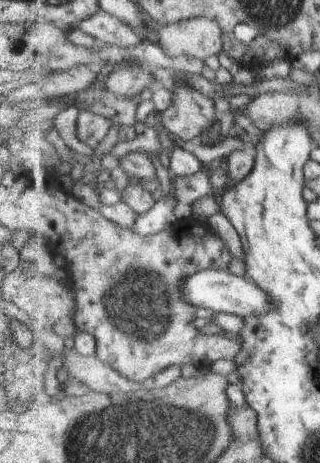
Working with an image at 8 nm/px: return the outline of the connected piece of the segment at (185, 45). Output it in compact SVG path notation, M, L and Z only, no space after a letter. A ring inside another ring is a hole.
M201 16L158 27L160 44L169 56L207 60L225 51L225 31L217 20Z

